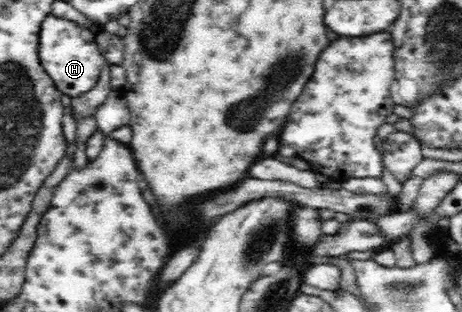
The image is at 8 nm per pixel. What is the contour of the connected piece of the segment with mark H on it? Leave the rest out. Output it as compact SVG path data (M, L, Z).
M46 17L40 27L38 35L38 59L44 67L44 71L52 77L56 83L56 89L70 97L78 97L82 93L90 91L102 73L102 69L108 65L108 61L102 57L95 43L94 33L88 29L80 29L78 24L72 21L64 21L58 17Z

